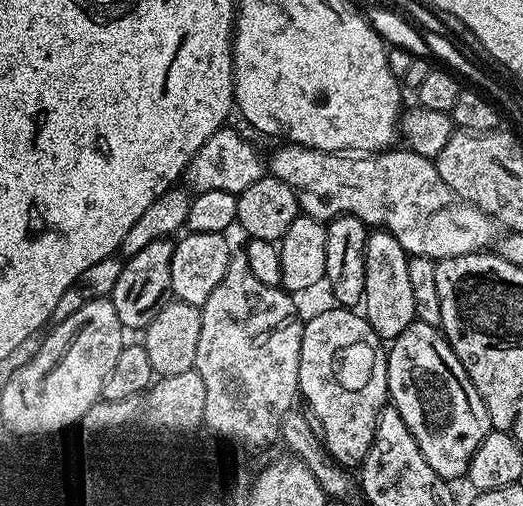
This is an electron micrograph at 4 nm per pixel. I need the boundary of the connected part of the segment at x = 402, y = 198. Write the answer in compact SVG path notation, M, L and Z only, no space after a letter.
M284 143L279 147L283 148L277 149L272 154L271 162L269 158L270 175L281 178L281 182L285 182L295 191L299 199L299 207L304 216L311 216L314 220L324 222L333 220L337 216L355 216L359 221L370 226L372 229L385 230L389 234L393 234L393 238L397 238L397 242L401 242L401 246L407 252L408 257L424 256L436 262L445 258L457 258L470 252L482 252L490 249L497 239L497 225L495 221L483 212L478 212L472 204L465 202L457 194L453 194L453 190L449 190L449 186L445 186L445 182L441 182L441 174L437 174L434 160L425 158L421 154L410 150L402 150L403 152L395 152L396 150L384 150L381 152L326 152L325 150L313 150L300 144L289 143Z

